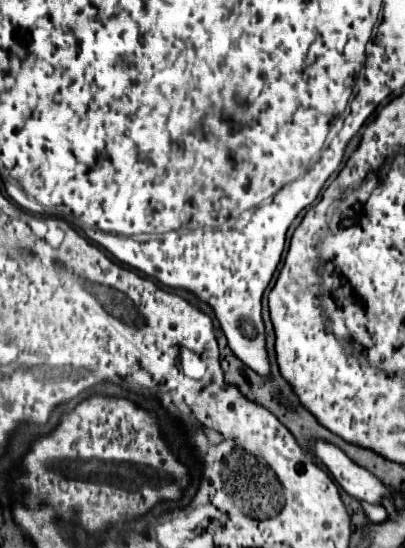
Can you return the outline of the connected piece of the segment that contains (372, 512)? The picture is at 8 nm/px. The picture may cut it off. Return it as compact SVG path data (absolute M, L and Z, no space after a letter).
M362 503L362 507L364 507L368 519L372 519L372 521L386 521L386 517L388 517L384 507L374 507L374 505L366 505L366 503Z

